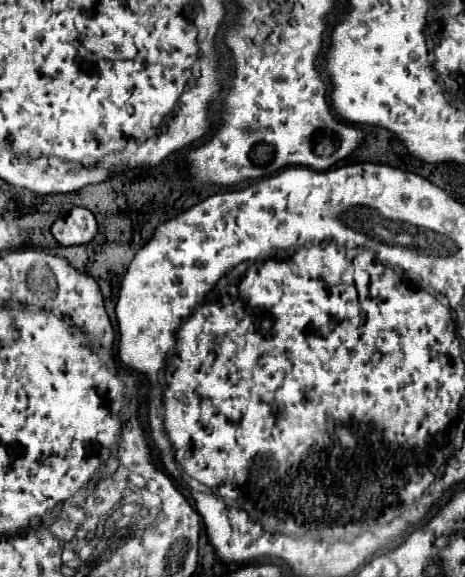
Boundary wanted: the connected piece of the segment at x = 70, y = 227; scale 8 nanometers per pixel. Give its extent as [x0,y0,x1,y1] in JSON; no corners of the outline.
[52,207,96,245]

